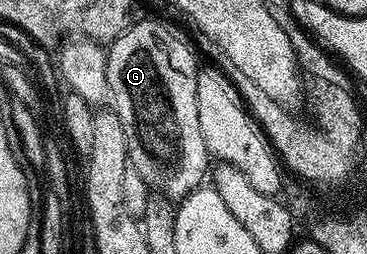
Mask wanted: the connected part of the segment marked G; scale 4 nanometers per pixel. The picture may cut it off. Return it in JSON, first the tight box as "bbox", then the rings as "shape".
{"bbox":[107,20,211,203],"shape":[[[134,20],[129,28],[108,46],[107,83],[112,112],[117,114],[123,135],[127,135],[129,164],[142,176],[148,188],[161,193],[171,203],[180,203],[189,193],[202,188],[211,169],[211,154],[203,143],[203,131],[199,131],[199,107],[197,106],[197,70],[199,62],[189,45],[176,37],[165,25],[157,21]]]}

